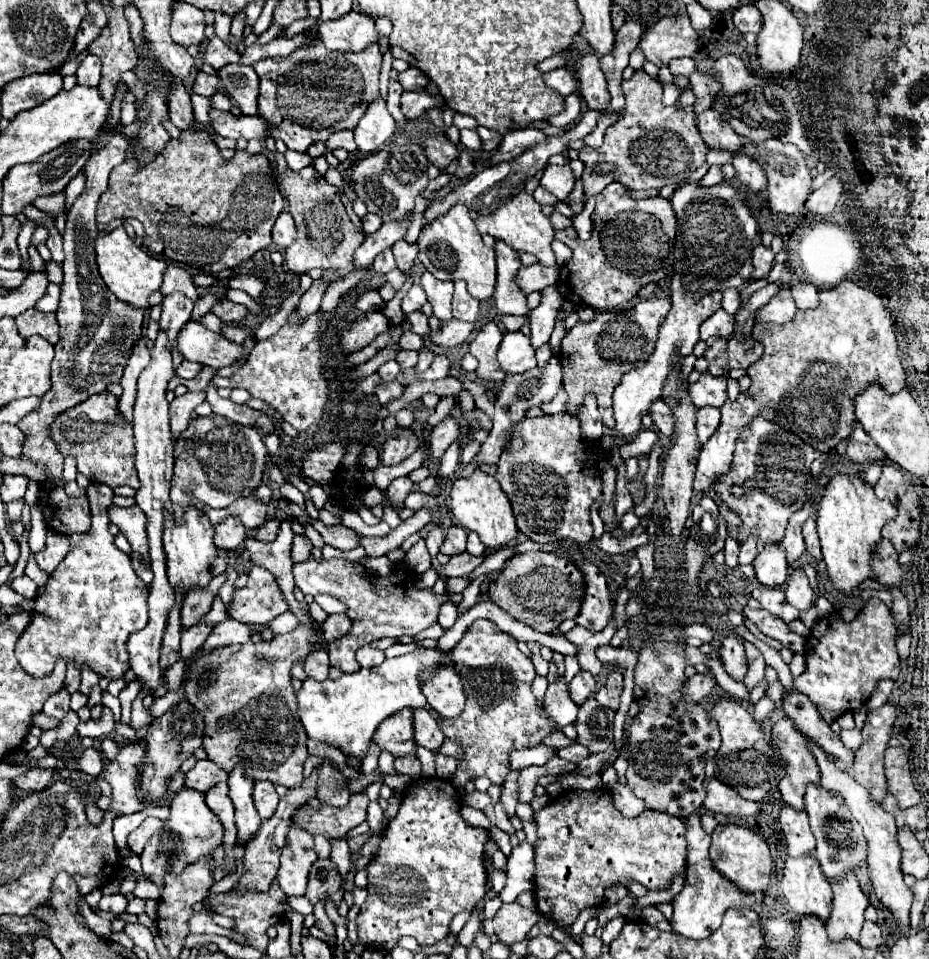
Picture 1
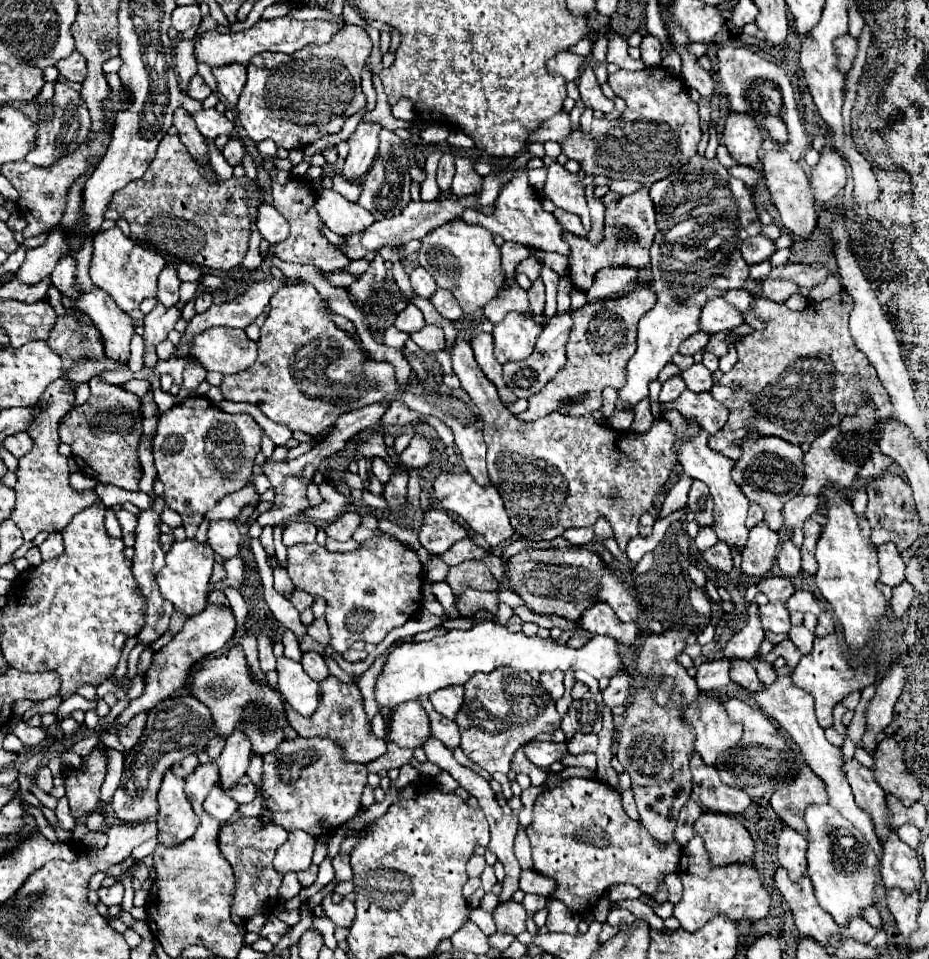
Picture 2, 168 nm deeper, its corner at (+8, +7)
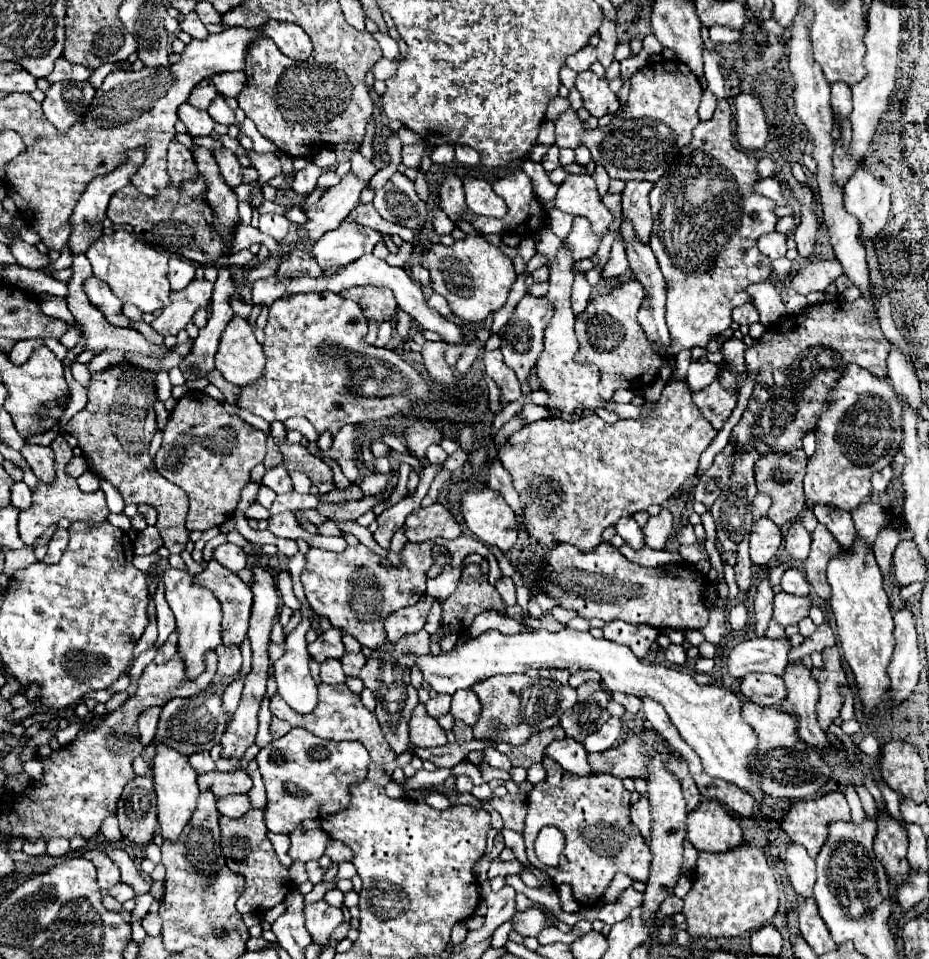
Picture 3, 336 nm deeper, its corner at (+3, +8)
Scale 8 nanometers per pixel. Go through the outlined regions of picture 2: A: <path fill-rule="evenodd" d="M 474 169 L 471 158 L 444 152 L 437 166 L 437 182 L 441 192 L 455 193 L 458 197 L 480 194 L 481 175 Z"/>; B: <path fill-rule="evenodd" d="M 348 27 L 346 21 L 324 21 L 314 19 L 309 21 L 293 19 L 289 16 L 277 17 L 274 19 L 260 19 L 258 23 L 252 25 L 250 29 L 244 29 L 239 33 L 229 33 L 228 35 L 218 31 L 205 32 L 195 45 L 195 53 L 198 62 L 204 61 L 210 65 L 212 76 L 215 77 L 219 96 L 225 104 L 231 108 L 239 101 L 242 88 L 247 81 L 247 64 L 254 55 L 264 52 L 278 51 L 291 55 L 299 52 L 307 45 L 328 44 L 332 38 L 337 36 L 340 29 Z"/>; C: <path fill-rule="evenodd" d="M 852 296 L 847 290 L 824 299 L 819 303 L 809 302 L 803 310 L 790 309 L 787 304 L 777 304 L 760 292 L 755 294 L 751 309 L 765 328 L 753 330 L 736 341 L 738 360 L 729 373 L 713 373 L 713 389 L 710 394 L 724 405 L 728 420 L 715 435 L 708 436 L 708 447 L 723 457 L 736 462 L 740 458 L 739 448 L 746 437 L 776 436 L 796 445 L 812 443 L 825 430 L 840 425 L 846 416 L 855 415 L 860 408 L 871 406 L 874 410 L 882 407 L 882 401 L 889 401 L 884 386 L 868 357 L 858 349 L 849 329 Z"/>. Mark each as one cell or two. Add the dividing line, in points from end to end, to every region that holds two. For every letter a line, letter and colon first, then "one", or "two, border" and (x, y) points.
A: two, border (456, 154), (454, 156), (454, 172), (450, 183), (451, 191)
B: two, border (246, 66), (240, 62), (231, 62), (210, 67)
C: one

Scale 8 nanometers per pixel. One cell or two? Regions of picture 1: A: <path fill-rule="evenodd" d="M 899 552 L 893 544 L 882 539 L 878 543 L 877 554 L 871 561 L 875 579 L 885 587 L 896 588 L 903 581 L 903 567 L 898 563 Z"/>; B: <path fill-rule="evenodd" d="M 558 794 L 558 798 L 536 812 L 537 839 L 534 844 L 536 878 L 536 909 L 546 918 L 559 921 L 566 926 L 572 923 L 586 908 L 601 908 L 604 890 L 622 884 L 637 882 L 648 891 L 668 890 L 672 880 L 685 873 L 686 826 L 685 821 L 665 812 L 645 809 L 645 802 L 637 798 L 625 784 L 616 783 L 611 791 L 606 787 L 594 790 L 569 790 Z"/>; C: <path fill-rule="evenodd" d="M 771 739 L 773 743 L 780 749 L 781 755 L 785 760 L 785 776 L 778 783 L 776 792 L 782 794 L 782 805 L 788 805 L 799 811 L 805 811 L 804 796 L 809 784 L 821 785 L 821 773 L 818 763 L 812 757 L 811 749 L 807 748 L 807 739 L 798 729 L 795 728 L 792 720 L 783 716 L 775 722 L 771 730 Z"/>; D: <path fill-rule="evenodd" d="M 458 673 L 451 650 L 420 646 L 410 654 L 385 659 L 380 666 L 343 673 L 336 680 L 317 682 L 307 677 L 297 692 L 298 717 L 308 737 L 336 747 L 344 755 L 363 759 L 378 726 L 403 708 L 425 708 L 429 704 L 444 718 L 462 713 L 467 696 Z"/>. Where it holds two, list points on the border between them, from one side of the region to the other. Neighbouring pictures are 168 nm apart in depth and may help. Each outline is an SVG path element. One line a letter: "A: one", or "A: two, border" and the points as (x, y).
A: one
B: two, border (611, 791), (612, 802), (624, 815), (635, 817), (645, 809)
C: one
D: two, border (457, 673), (451, 667), (439, 666), (421, 687), (427, 703)

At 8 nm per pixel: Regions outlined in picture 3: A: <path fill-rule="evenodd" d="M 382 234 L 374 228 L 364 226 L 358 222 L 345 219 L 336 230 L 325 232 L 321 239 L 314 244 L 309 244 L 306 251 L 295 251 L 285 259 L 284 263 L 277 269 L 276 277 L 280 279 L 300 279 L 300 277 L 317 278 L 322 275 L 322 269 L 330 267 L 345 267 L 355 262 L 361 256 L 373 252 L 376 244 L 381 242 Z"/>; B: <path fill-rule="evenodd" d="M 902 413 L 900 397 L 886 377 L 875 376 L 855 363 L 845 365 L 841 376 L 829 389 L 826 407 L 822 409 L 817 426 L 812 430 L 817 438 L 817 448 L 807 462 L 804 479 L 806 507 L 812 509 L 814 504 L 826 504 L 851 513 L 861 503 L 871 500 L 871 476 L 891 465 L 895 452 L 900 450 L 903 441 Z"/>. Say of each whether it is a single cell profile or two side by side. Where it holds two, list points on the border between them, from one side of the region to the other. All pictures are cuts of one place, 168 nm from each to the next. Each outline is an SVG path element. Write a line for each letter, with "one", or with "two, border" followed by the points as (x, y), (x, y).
A: two, border (313, 244), (310, 248), (309, 256), (321, 269)
B: one

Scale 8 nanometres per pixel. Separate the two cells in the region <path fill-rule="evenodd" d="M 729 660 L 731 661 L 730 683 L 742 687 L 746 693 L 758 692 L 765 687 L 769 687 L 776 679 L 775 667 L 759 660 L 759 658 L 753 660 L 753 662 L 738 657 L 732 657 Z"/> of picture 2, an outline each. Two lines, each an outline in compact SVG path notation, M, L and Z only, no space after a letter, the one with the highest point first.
M732 657L729 660L731 661L729 670L730 683L742 687L746 693L758 692L765 688L761 686L753 662L745 661L745 659L738 657Z
M759 658L753 660L754 668L756 668L758 679L763 687L769 687L776 679L777 674L775 673L774 666L768 665L767 663L759 660Z

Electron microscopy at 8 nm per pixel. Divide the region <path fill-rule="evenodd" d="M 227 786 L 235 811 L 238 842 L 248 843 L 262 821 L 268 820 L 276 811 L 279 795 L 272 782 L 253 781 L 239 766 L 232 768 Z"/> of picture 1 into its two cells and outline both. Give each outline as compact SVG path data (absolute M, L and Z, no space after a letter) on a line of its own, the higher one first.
M242 767L232 768L227 781L230 799L235 811L235 823L237 826L237 839L240 843L248 843L256 830L260 829L261 820L254 799L252 799L253 779L245 775Z
M257 780L254 781L252 799L261 820L266 821L276 811L279 795L272 782Z

